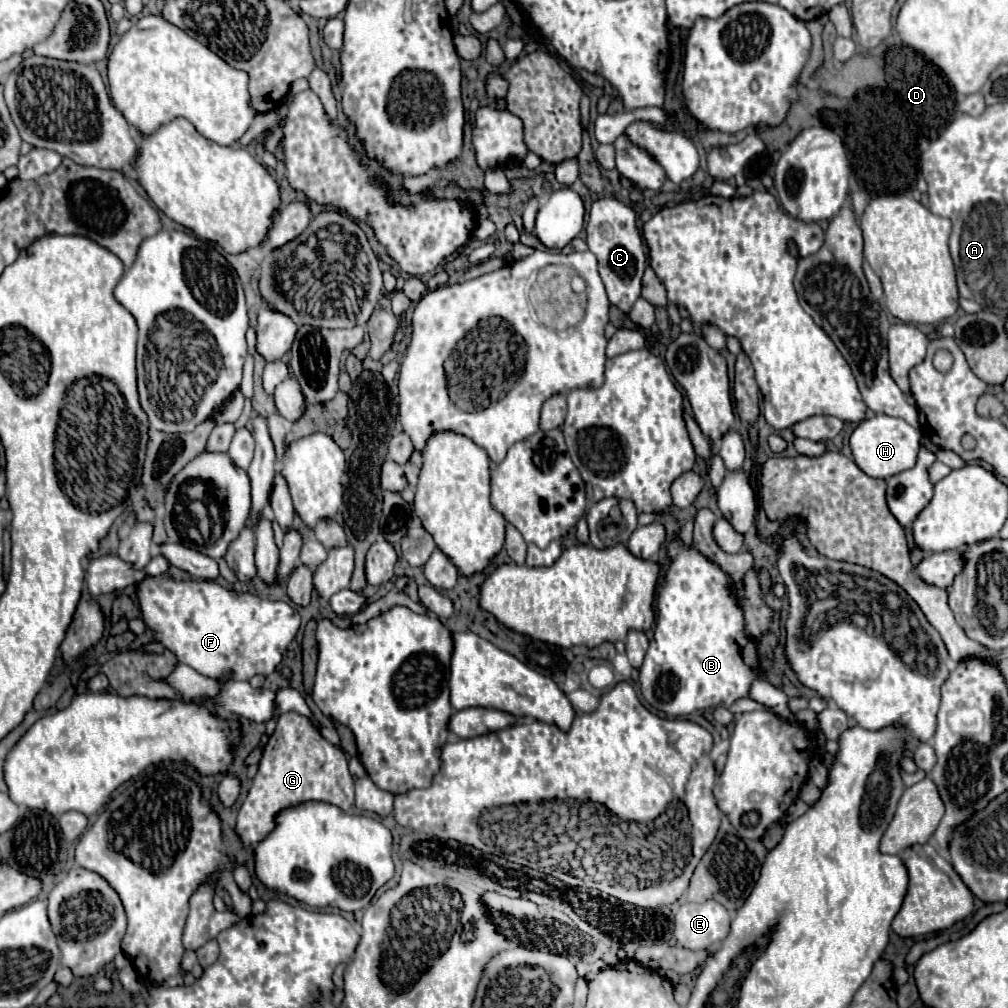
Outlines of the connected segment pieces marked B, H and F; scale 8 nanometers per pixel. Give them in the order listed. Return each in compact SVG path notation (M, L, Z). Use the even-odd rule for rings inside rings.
M679 539L669 545L669 557L671 567L665 575L665 585L659 591L655 633L639 669L639 683L641 695L651 707L669 717L683 717L697 709L717 707L719 703L731 705L735 699L747 697L753 679L759 677L759 657L755 641L743 633L743 609L731 593L729 577L695 549L685 549Z
M875 415L857 425L849 439L849 445L859 469L863 469L869 477L889 479L891 475L915 467L919 455L919 437L921 431L917 427L911 427L907 421L889 415Z
M145 575L143 581L137 585L137 599L143 613L145 625L153 631L155 639L169 649L177 661L201 671L207 677L219 679L225 673L237 681L249 681L253 675L269 675L273 673L282 662L283 651L293 641L301 617L295 607L283 601L269 601L261 599L253 593L233 591L223 587L217 581L173 581L167 577L151 577Z

